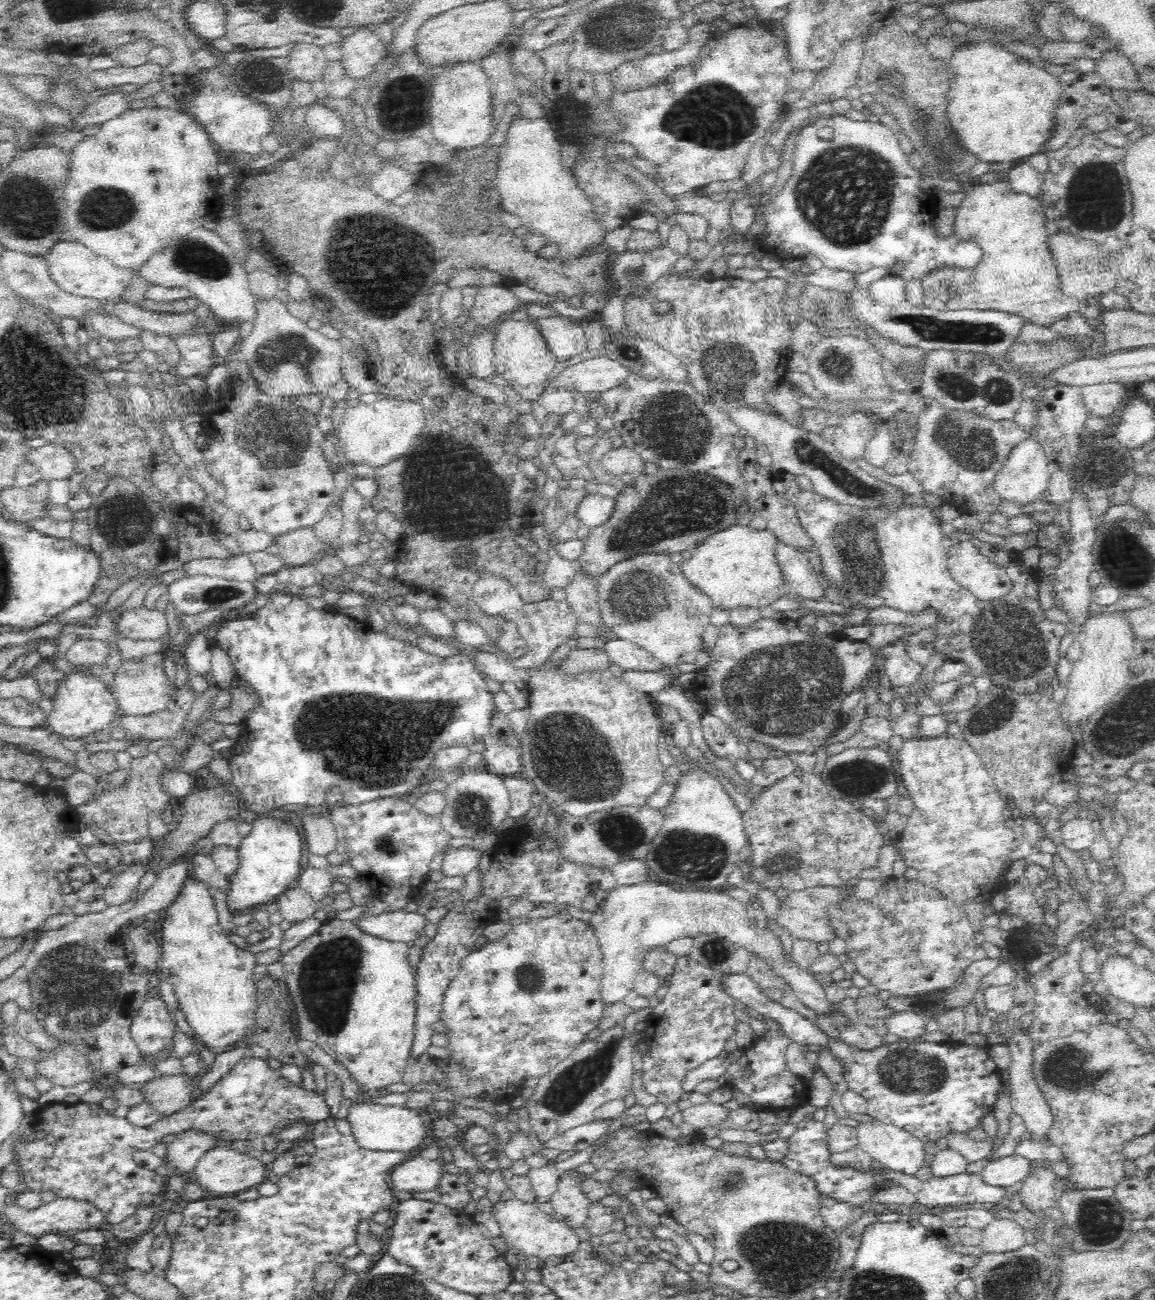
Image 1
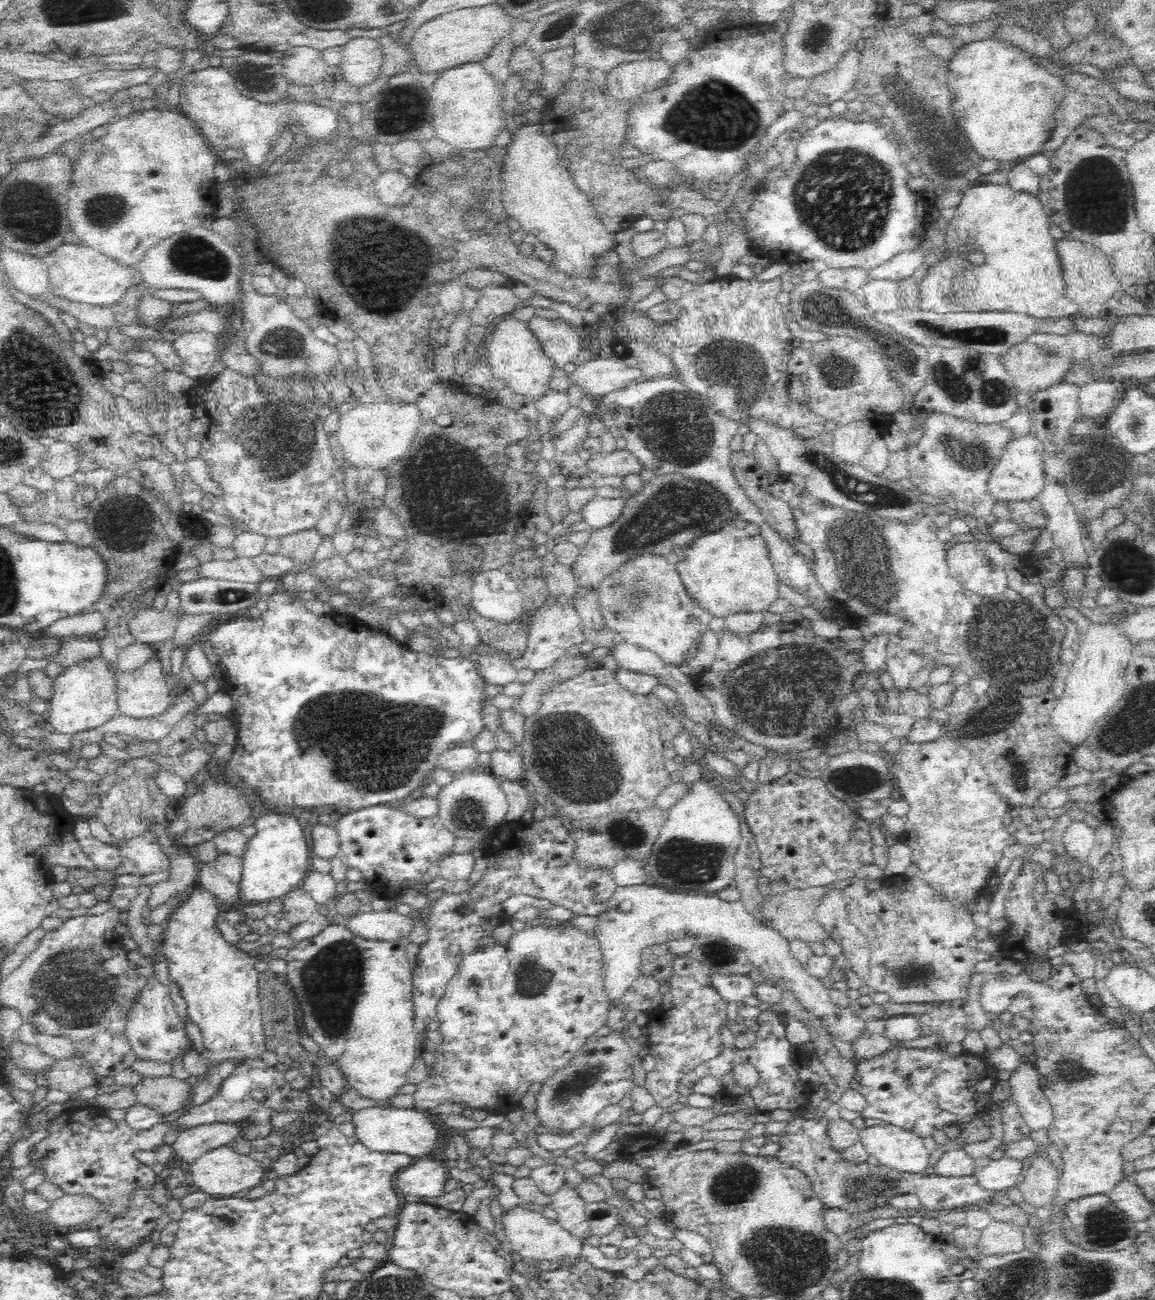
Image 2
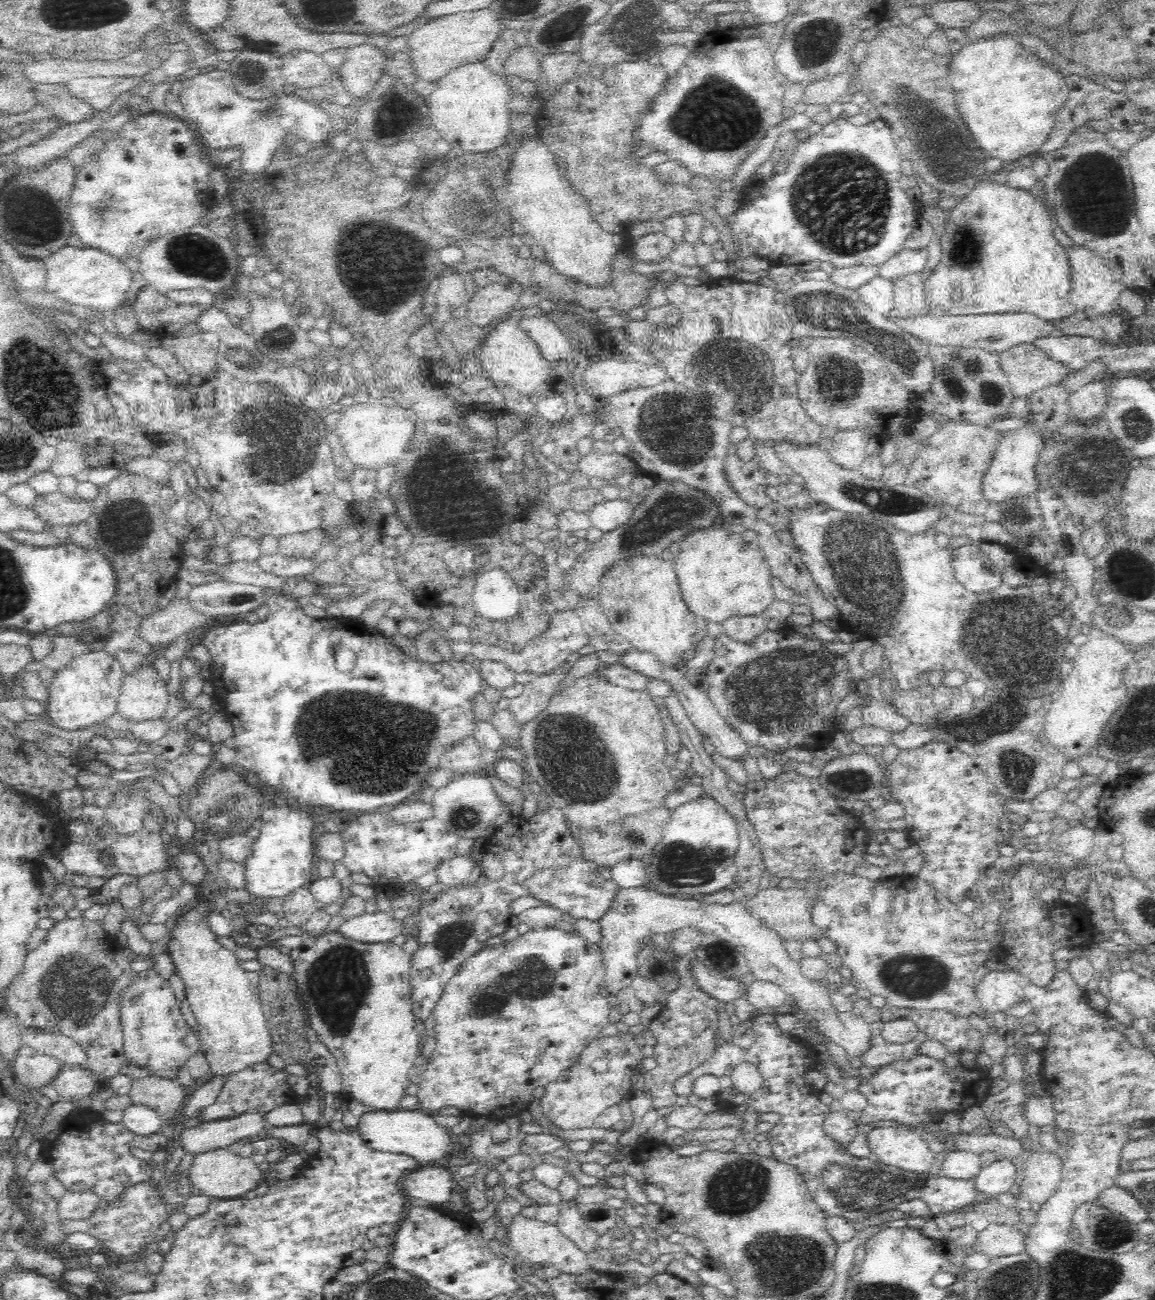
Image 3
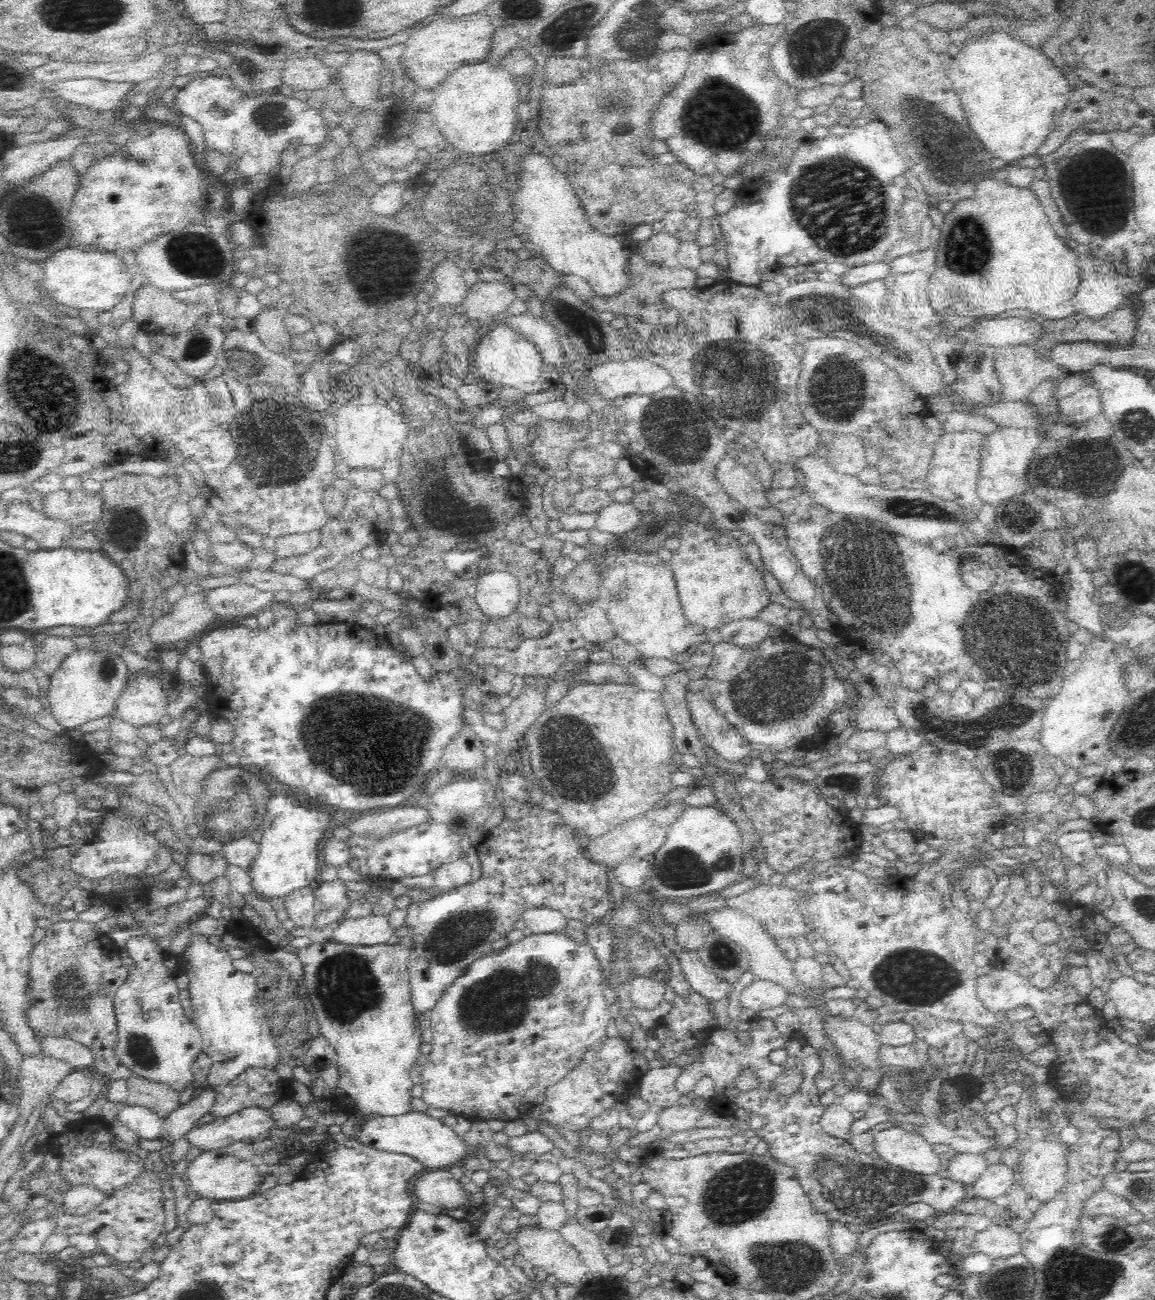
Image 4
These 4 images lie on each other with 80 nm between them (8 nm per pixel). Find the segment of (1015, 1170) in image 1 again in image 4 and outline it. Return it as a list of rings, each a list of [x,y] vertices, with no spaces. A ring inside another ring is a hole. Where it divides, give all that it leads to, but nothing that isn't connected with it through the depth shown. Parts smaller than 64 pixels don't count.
[[[997,1163],[988,1166],[988,1170],[970,1186],[972,1196],[978,1198],[989,1198],[989,1200],[1005,1200],[1005,1192],[1013,1184],[1013,1167]]]

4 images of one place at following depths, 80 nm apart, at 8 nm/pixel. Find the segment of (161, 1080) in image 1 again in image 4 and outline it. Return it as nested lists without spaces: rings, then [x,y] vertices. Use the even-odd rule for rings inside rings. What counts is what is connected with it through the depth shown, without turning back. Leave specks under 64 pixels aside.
[[[130,1076],[126,1079],[126,1084],[128,1090],[126,1104],[148,1108],[161,1119],[182,1106],[178,1101],[179,1094],[157,1082]]]

